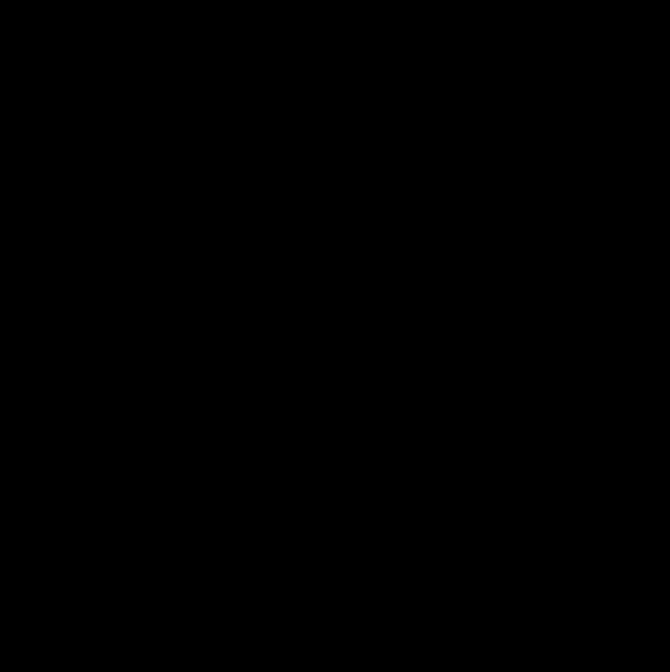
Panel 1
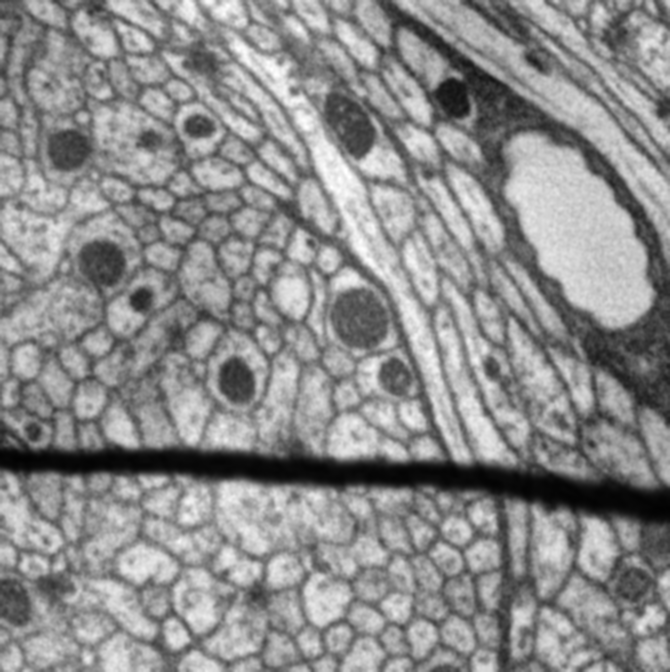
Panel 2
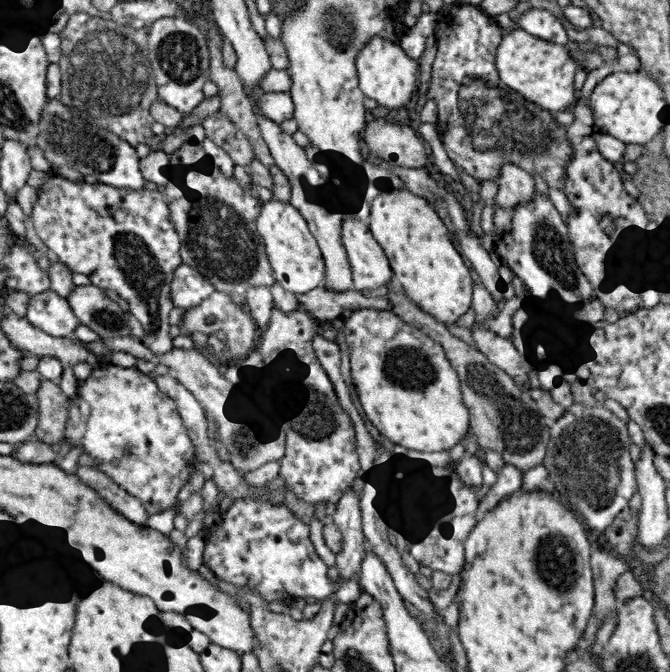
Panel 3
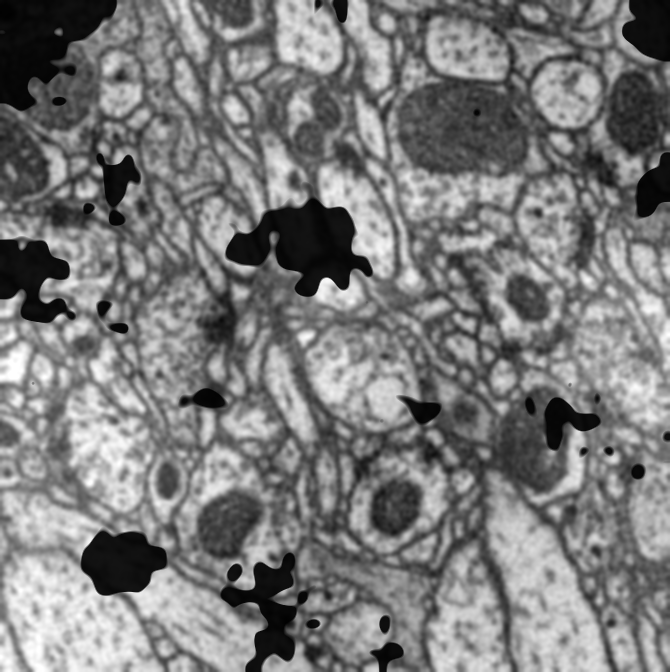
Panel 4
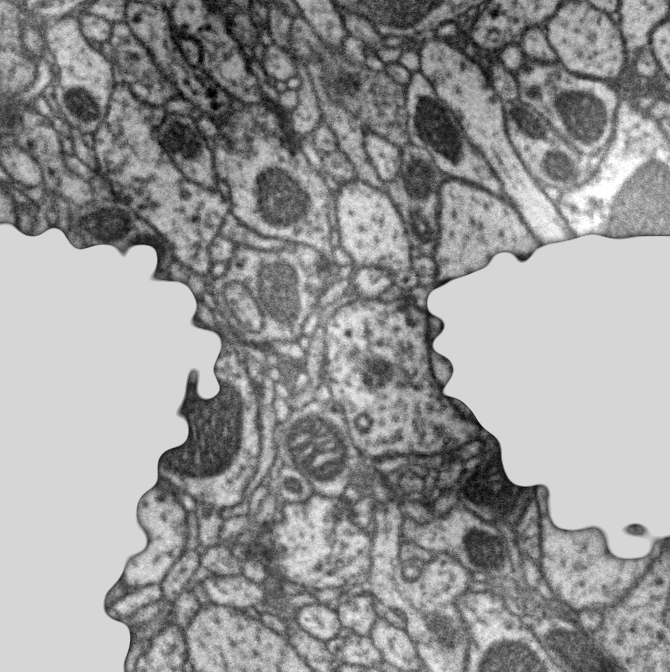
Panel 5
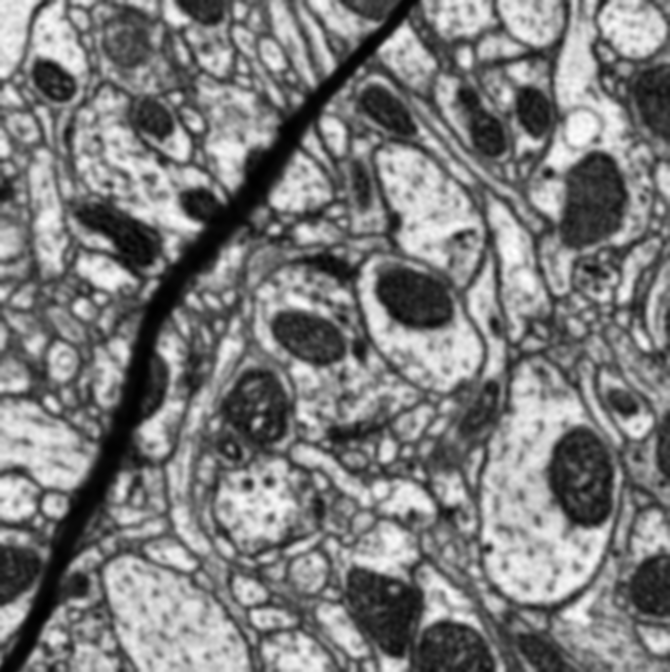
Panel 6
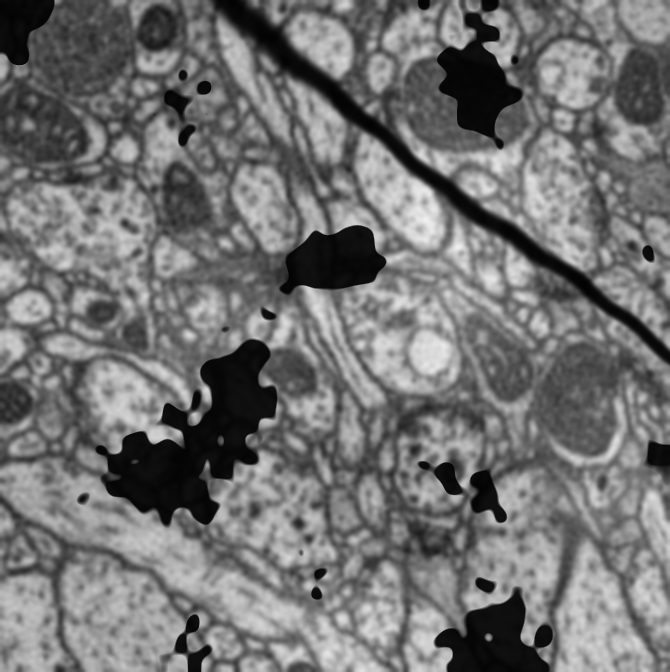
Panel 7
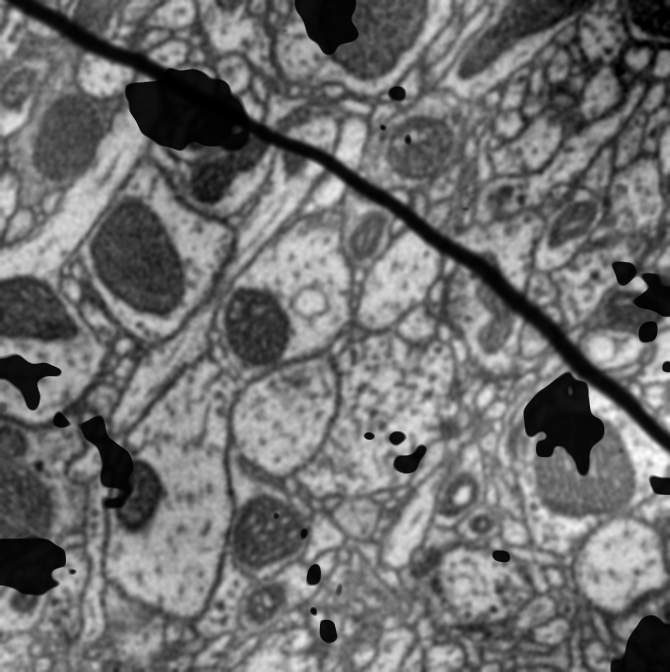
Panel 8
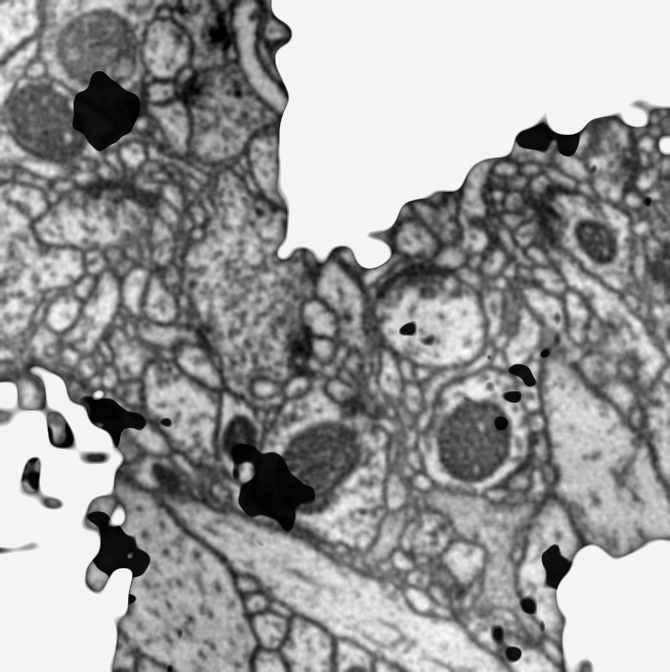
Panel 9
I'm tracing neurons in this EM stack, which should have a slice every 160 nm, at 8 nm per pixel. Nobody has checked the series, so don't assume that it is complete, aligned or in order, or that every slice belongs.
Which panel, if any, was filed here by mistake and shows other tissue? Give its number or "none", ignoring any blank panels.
2

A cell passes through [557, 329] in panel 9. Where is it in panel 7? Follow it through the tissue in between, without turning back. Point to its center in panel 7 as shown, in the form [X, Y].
[490, 277]

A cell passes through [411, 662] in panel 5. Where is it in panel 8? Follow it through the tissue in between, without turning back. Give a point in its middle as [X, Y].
[393, 646]

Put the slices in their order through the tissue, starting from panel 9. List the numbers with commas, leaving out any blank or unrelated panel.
9, 4, 7, 3, 6, 5, 8

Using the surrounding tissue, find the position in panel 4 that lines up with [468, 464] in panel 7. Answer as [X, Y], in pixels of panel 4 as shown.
[432, 507]

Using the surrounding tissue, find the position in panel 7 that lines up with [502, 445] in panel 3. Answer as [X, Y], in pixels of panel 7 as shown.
[499, 395]

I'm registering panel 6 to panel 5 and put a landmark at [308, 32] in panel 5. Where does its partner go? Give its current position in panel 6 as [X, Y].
[290, 24]

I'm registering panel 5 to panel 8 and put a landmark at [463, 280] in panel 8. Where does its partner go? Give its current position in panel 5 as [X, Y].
[323, 254]

